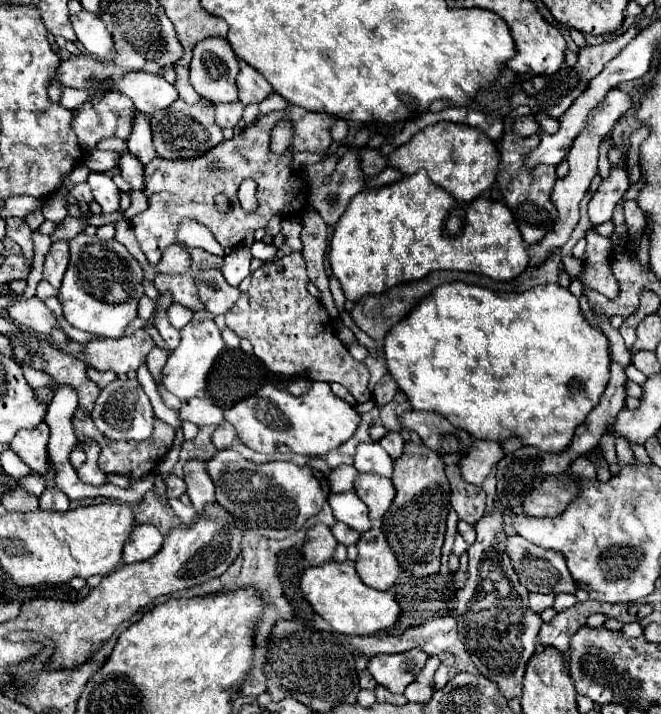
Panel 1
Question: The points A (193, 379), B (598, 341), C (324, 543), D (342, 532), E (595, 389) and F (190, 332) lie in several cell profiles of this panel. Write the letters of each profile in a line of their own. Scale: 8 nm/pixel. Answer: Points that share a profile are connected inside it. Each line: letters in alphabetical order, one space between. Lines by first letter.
A F
B E
C
D

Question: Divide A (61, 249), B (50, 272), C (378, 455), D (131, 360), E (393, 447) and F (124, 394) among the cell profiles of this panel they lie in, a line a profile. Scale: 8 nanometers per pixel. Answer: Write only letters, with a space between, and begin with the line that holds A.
A B
C
D
E
F

